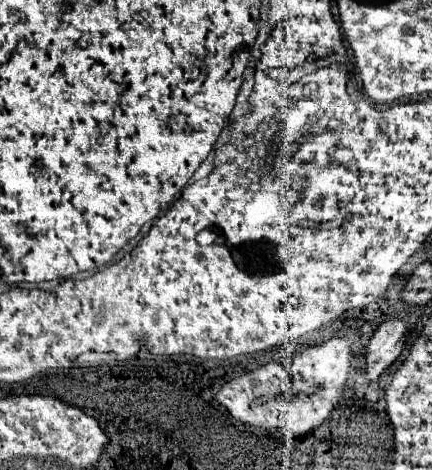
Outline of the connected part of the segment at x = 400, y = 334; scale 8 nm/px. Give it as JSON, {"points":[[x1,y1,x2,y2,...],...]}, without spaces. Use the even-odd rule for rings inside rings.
{"points":[[403,319,385,321,375,329,367,349,367,375,371,381,377,381,377,377,399,357,407,333,409,325]]}

